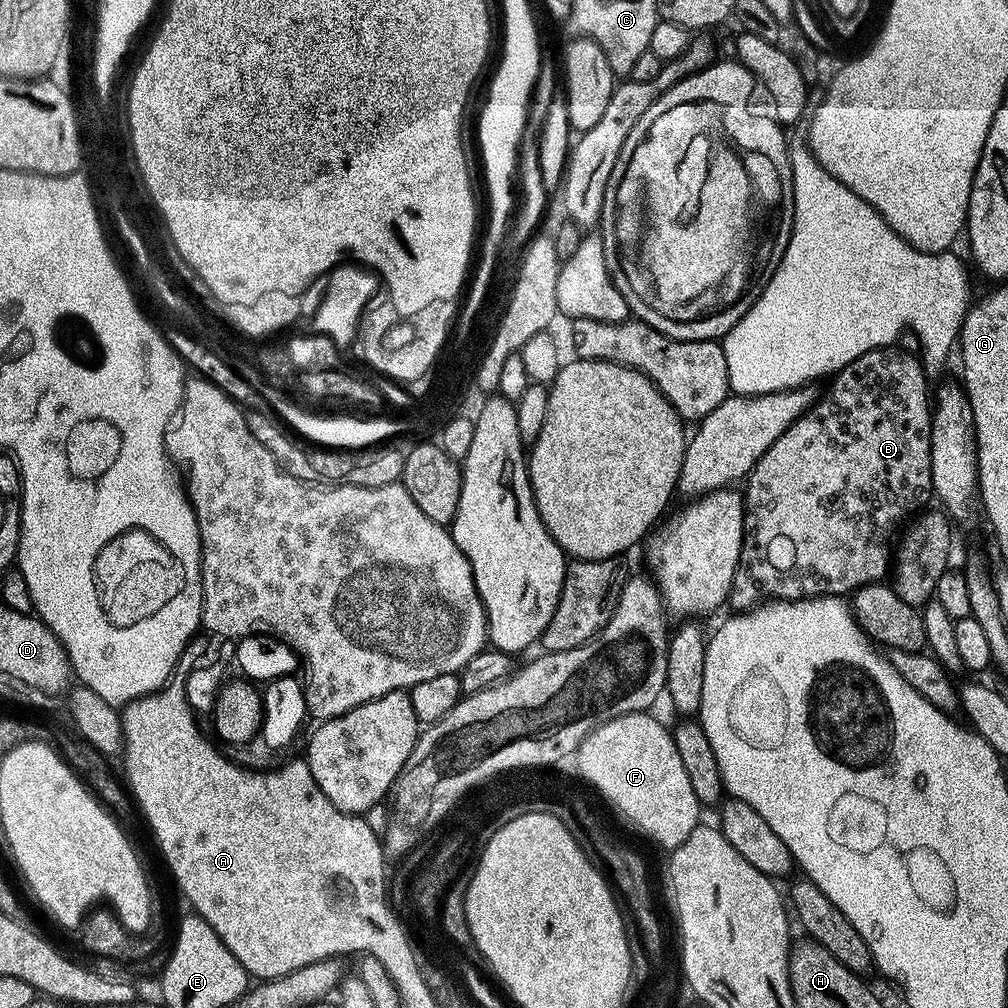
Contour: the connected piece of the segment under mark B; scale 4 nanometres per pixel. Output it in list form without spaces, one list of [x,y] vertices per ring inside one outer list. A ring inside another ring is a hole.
[[[889,346],[887,348],[875,348],[866,354],[862,354],[858,358],[854,358],[854,362],[850,362],[831,377],[830,383],[832,383],[832,385],[829,386],[828,393],[824,396],[824,401],[822,401],[821,404],[820,401],[813,403],[812,407],[805,412],[804,416],[795,420],[790,426],[790,430],[786,430],[786,434],[782,434],[782,438],[778,438],[778,442],[774,442],[774,446],[770,446],[770,450],[766,450],[766,454],[762,454],[762,458],[752,467],[752,471],[748,473],[746,483],[743,485],[745,488],[742,488],[744,498],[744,545],[740,551],[740,561],[734,574],[732,593],[728,595],[727,599],[729,605],[733,604],[733,606],[736,607],[733,609],[735,609],[737,613],[749,611],[765,602],[771,602],[773,600],[812,600],[816,596],[843,597],[845,594],[854,593],[856,589],[864,587],[867,584],[883,581],[885,579],[884,575],[886,575],[886,577],[889,575],[890,569],[894,564],[894,545],[897,543],[902,529],[928,504],[926,503],[927,500],[929,499],[931,501],[934,496],[932,490],[932,467],[930,466],[930,434],[932,433],[932,409],[934,404],[930,399],[930,388],[928,392],[928,376],[924,373],[925,365],[922,363],[921,357],[919,355],[916,356],[911,356],[910,353],[903,352],[900,346]]]

